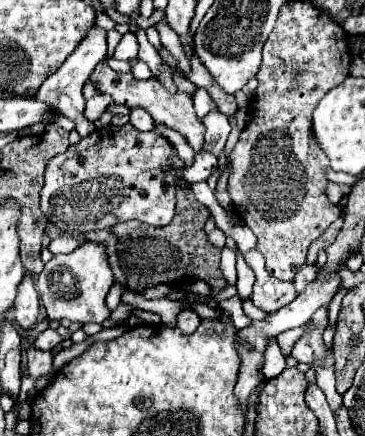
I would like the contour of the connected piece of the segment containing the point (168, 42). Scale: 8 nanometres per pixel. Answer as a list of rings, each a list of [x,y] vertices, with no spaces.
[[[159,22],[159,24],[157,24],[157,30],[159,30],[159,34],[161,34],[161,44],[163,44],[163,46],[171,52],[171,56],[177,60],[179,72],[183,72],[183,76],[187,76],[187,74],[191,72],[191,64],[189,64],[187,56],[183,54],[185,50],[183,50],[183,46],[181,46],[181,42],[179,42],[179,36],[173,34],[173,30],[169,28],[167,22]]]

